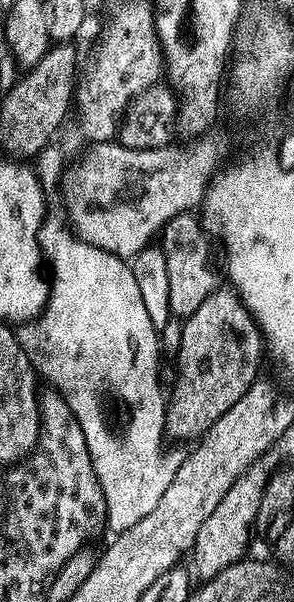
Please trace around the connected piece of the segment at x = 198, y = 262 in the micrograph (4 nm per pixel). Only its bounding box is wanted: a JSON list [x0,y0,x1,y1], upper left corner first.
[159,212,219,318]

